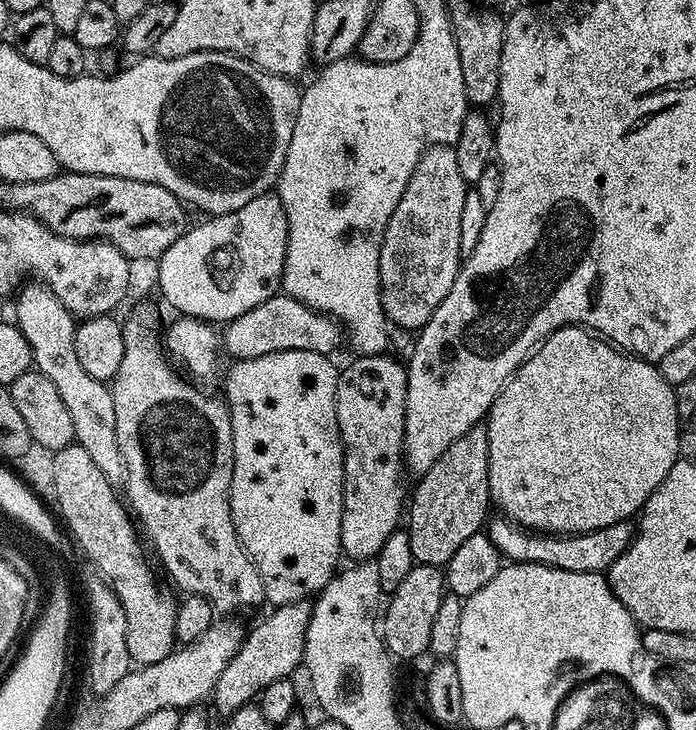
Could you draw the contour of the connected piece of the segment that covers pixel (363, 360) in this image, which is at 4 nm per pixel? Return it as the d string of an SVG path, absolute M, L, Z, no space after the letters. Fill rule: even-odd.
M391 355L360 356L348 369L339 373L340 381L336 387L336 417L338 418L338 430L340 431L340 445L344 448L344 497L342 498L342 522L340 523L340 546L345 557L353 556L356 562L368 562L376 555L376 551L390 538L390 534L397 531L402 513L406 508L406 488L404 492L404 476L406 465L404 463L404 407L406 406L406 390L408 389L408 374L405 365L399 359Z

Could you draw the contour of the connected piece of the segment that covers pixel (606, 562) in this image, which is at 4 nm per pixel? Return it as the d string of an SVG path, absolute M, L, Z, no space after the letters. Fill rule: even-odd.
M507 518L489 519L486 534L490 542L499 550L505 561L517 564L545 564L551 568L561 568L571 572L607 573L613 562L632 544L633 525L627 520L614 522L614 526L599 528L593 532L575 534L541 534L521 528Z

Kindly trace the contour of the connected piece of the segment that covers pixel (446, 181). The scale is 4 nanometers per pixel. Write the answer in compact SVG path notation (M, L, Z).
M433 144L421 154L394 214L390 214L380 247L380 301L395 327L423 328L442 298L450 294L462 263L462 202L469 190L455 161L455 147Z

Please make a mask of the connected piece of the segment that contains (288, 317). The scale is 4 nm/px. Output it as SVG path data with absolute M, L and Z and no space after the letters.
M287 294L266 298L266 302L254 306L254 310L246 310L246 314L227 321L223 328L222 348L227 355L228 352L232 355L233 361L262 358L266 354L286 350L310 350L331 355L344 342L343 327L335 317L316 312Z

